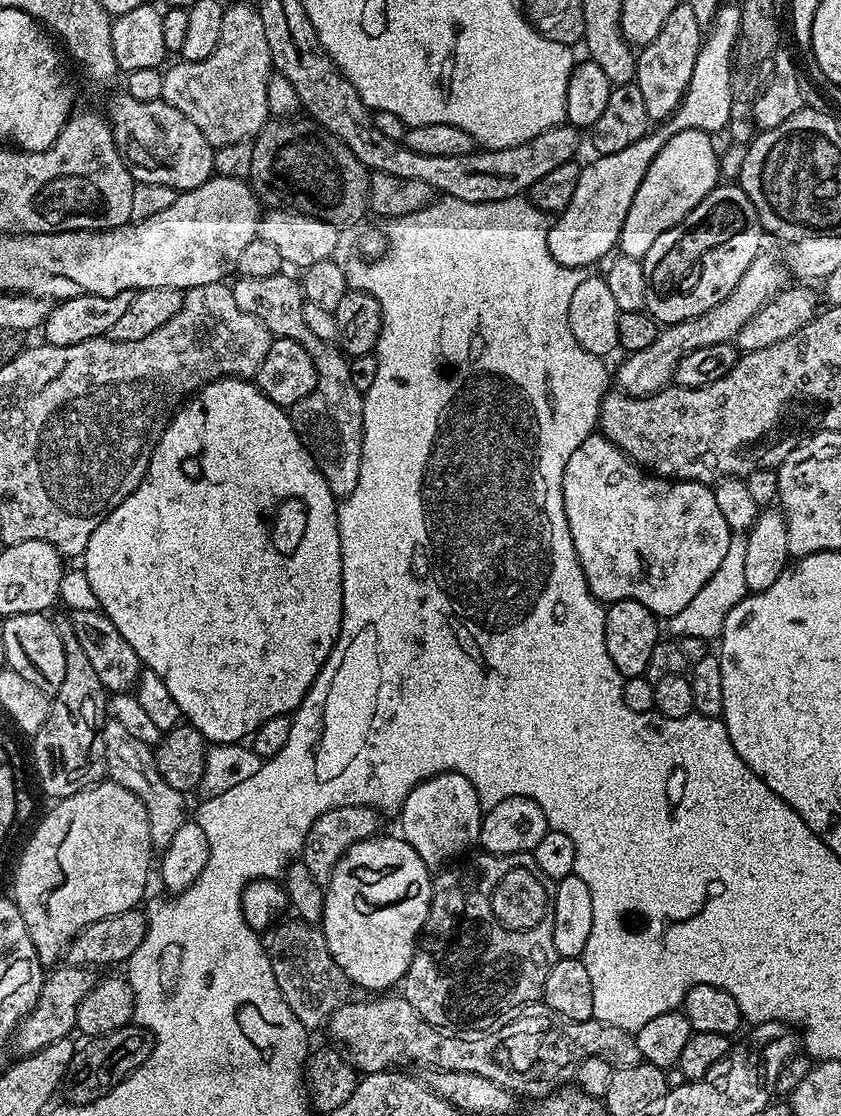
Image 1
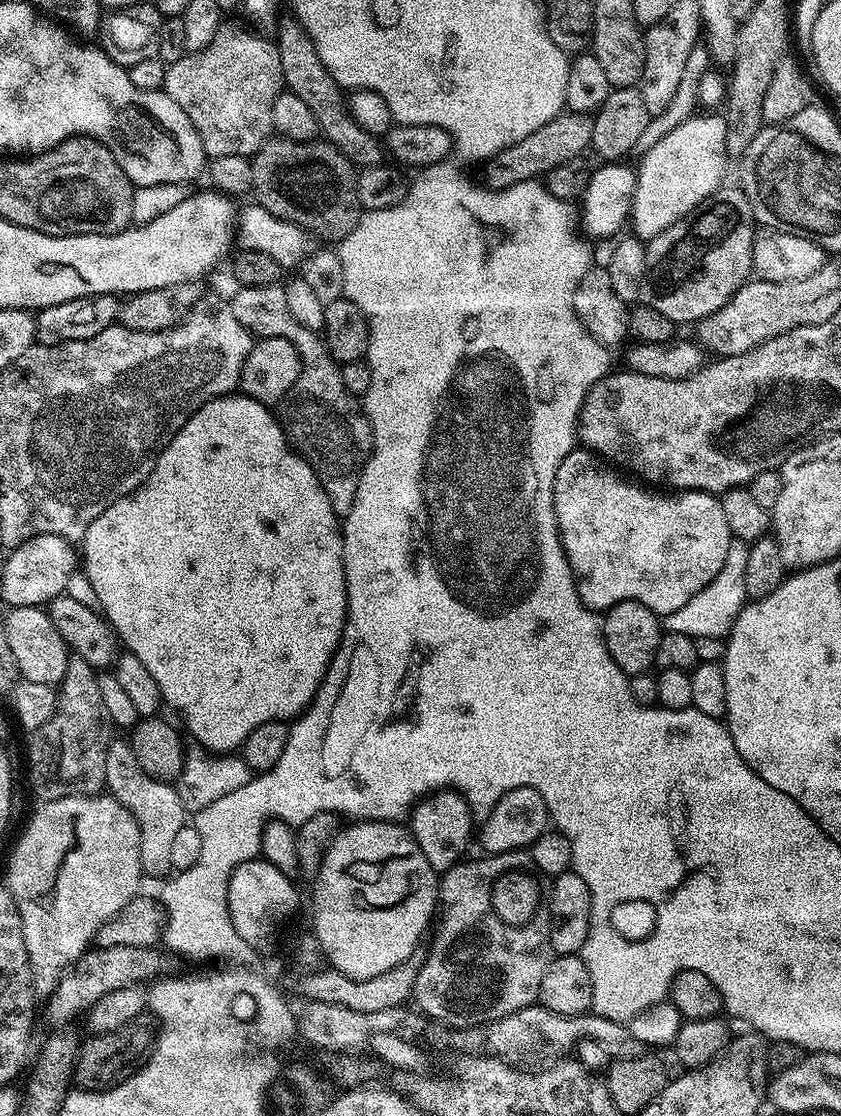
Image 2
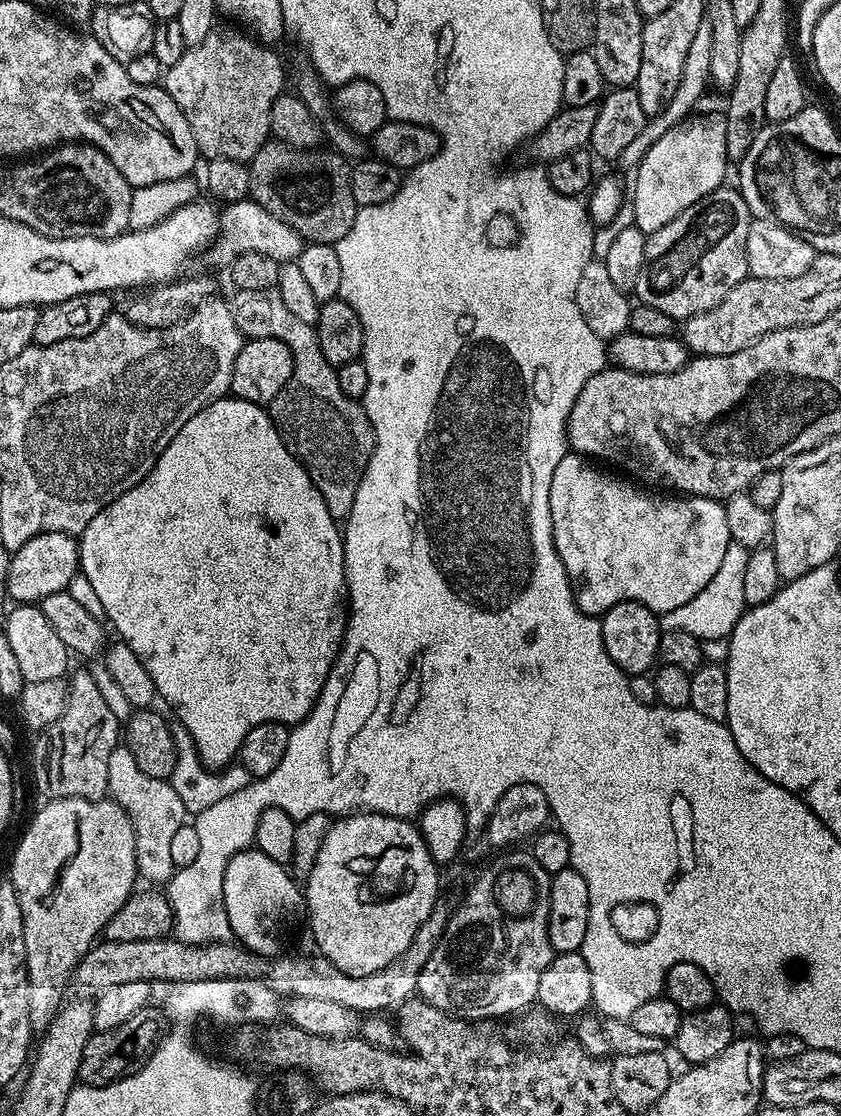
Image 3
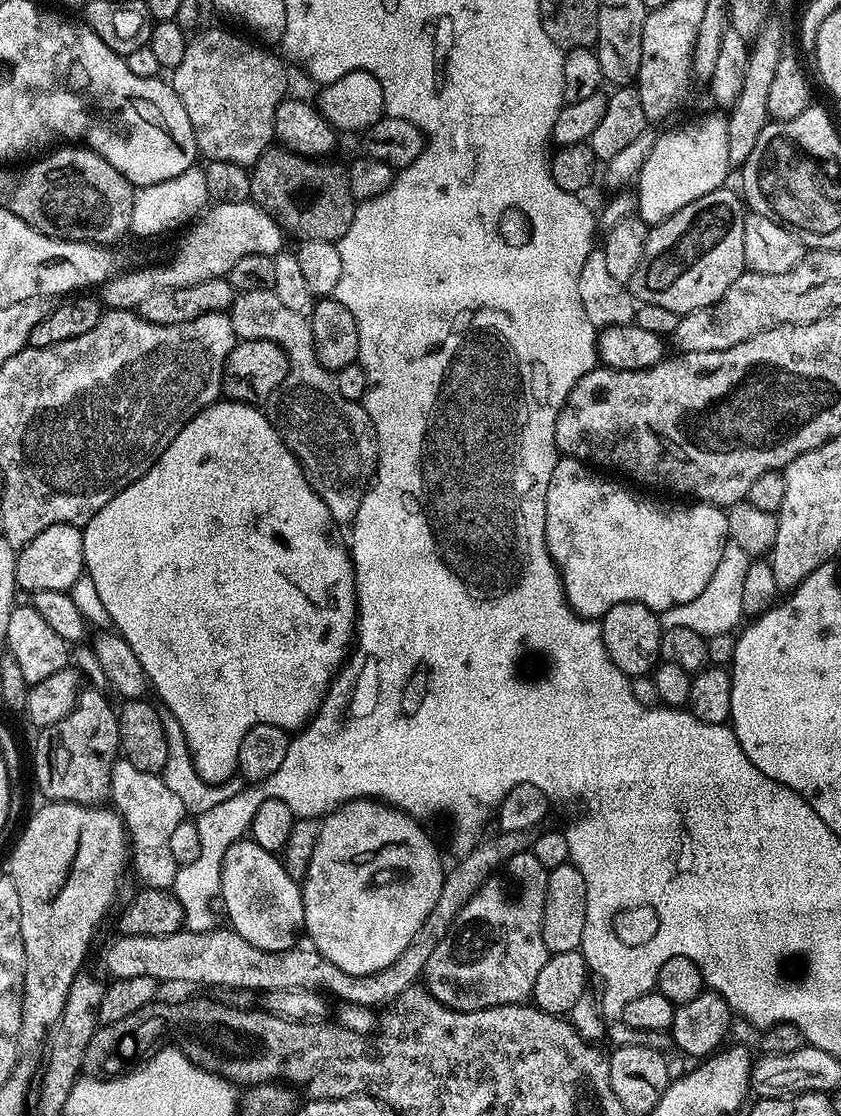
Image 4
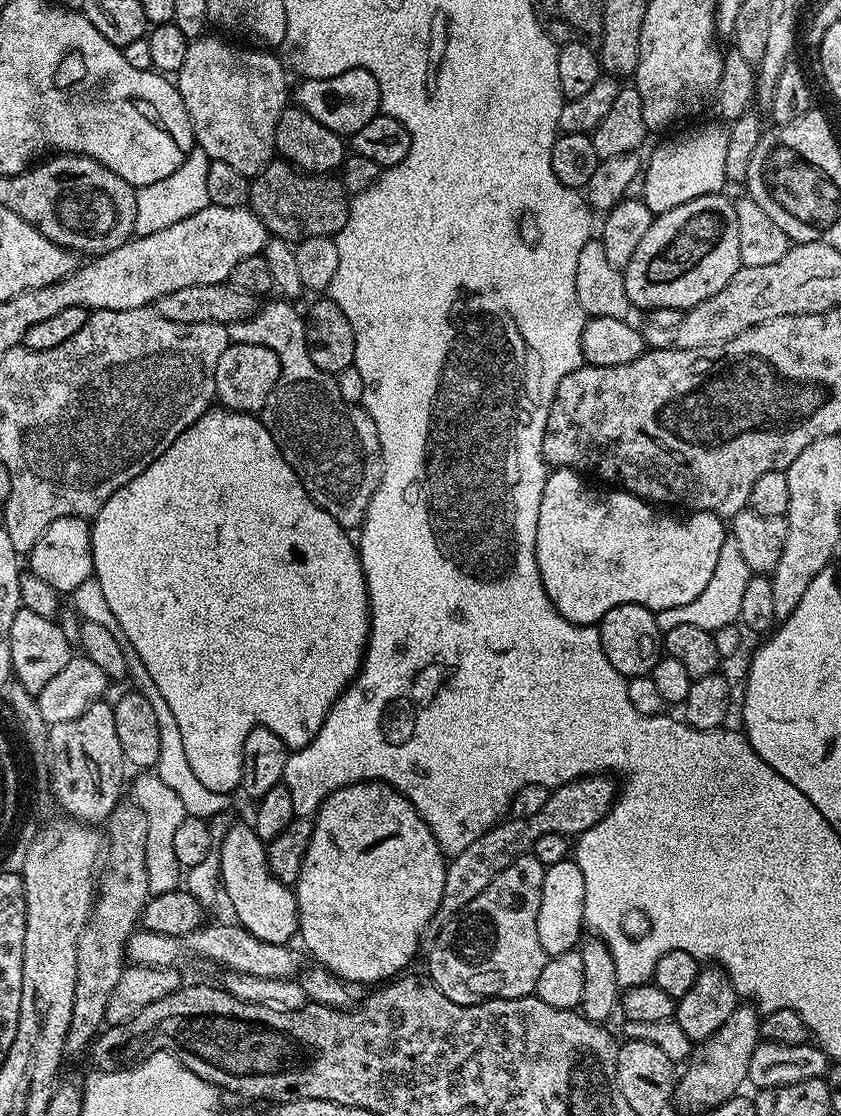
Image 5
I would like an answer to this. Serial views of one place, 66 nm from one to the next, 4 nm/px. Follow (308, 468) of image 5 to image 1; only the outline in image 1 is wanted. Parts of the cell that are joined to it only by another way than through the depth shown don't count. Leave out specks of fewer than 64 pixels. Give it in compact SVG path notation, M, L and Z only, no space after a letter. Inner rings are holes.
M287 274L270 278L240 278L235 282L237 284L233 283L231 290L234 302L238 302L238 310L256 320L273 337L290 338L301 344L306 354L310 354L316 378L308 396L291 405L292 429L300 435L305 450L314 458L332 495L345 498L354 494L362 466L364 398L348 381L348 360L335 343L318 338L318 334L306 326L306 318L302 318L305 301L301 285L297 281L295 284Z

